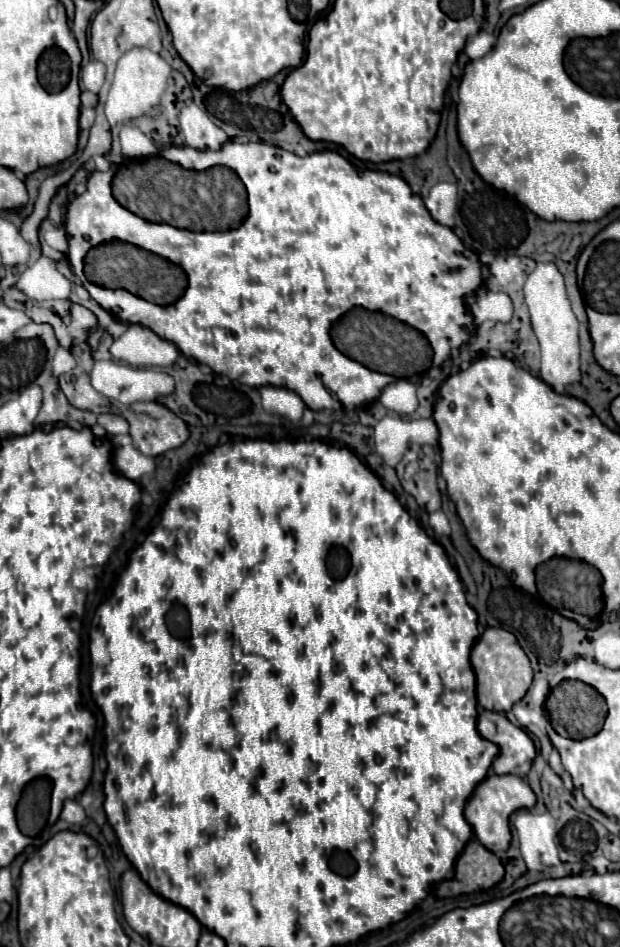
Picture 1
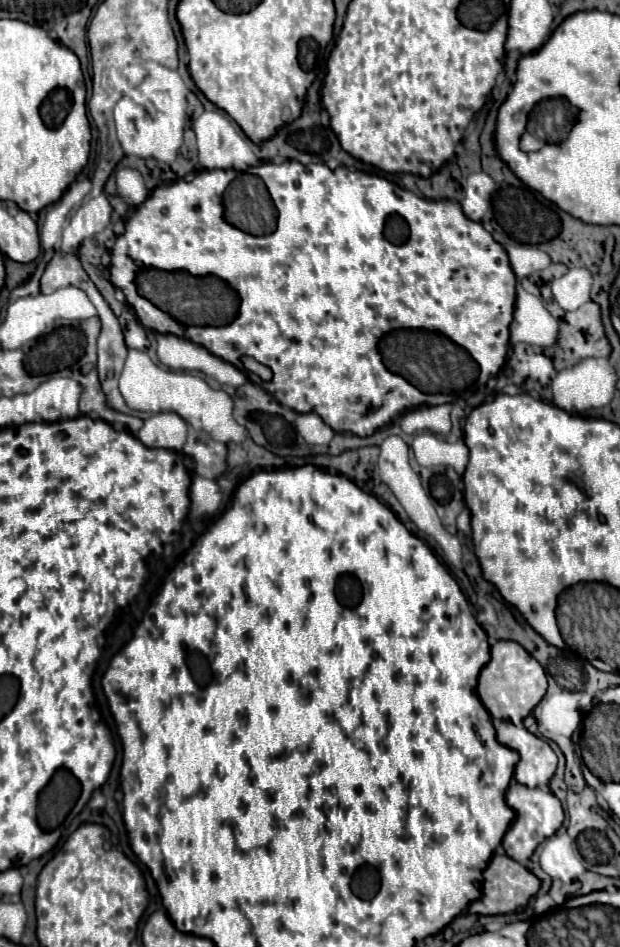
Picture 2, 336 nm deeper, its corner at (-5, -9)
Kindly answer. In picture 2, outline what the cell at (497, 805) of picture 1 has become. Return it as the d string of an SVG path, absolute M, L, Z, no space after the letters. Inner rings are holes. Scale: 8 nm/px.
M511 780L509 788L505 792L505 802L515 812L515 818L513 818L509 830L505 832L501 844L509 858L513 858L515 862L525 866L529 862L533 850L537 848L537 844L561 828L563 818L565 818L563 808L561 808L561 802L551 792L543 792L539 788L527 788L523 784L517 784L515 780Z

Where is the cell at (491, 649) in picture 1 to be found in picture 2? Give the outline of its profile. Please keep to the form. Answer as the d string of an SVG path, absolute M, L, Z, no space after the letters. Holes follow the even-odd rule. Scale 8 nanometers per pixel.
M499 640L491 648L491 660L479 674L477 694L493 718L509 720L515 726L521 726L523 718L539 704L545 690L545 670L537 664L537 660L533 660L533 656L529 656L529 652L525 652L525 648L511 640Z

